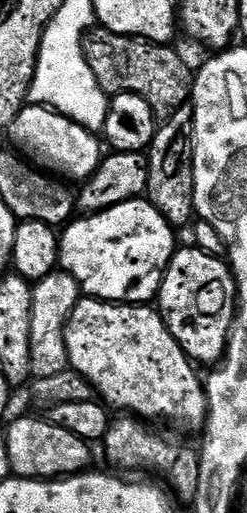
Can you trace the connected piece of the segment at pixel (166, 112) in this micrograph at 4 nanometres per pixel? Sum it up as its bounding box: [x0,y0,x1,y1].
[83,28,193,123]

